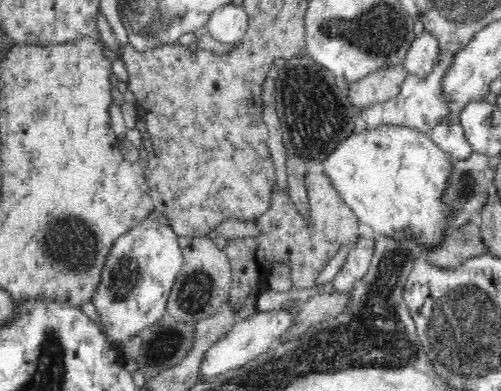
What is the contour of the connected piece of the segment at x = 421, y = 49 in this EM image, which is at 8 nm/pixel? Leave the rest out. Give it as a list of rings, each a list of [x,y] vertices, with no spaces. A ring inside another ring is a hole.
[[[424,30],[410,44],[408,52],[404,55],[402,65],[408,72],[423,76],[431,71],[440,51],[441,46],[438,45],[437,38],[430,31]]]

